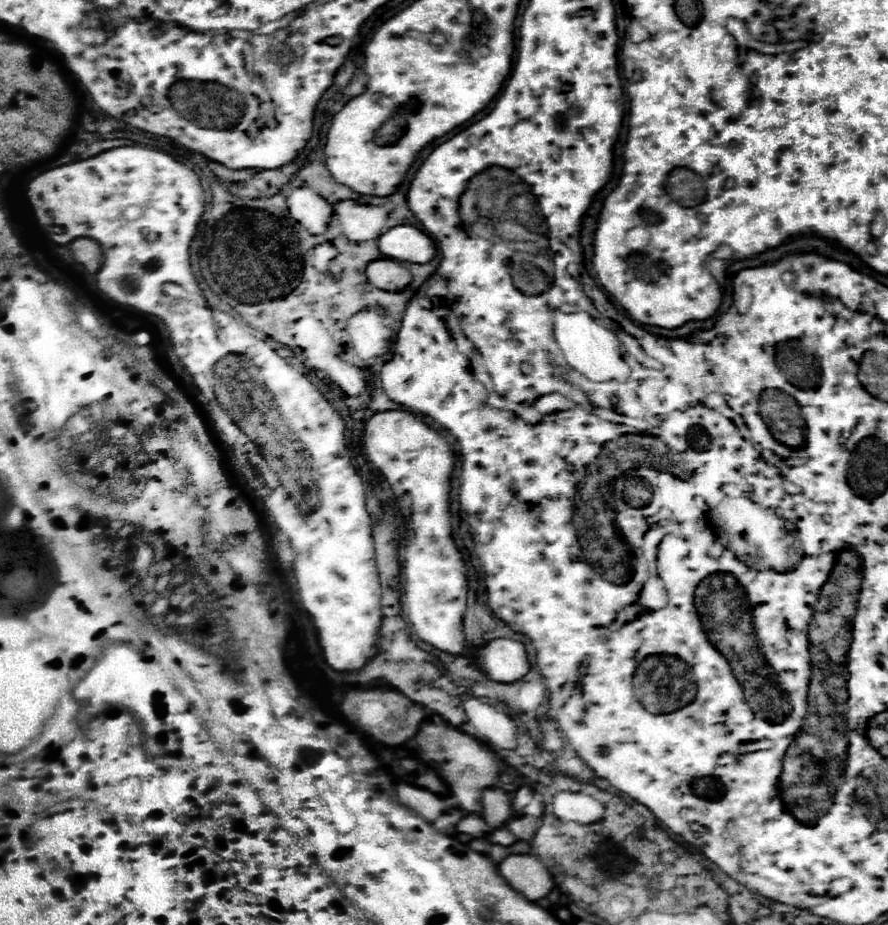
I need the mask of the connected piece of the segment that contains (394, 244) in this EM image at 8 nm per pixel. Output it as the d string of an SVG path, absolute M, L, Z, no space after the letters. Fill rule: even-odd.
M381 235L379 237L379 251L395 261L407 263L429 263L437 249L433 239L425 235Z

